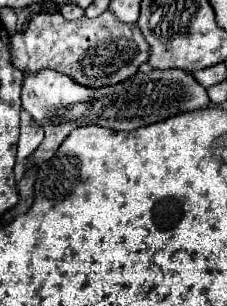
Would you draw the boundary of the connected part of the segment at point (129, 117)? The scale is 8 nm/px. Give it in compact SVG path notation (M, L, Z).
M43 67L35 73L25 75L21 101L23 109L45 129L45 139L31 155L35 161L33 165L51 159L63 139L81 125L103 125L119 131L133 131L137 127L159 123L167 117L193 109L203 109L209 105L207 89L183 69L153 69L149 73L135 73L131 79L111 87L89 89L79 83L73 83L73 79L63 73Z

